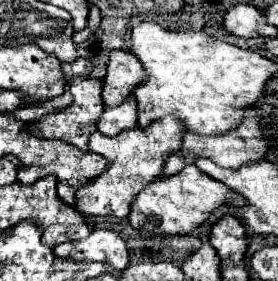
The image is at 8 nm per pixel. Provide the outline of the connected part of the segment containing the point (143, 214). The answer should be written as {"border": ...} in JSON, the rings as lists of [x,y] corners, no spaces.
{"border":[[[186,165],[180,173],[172,177],[156,177],[150,185],[146,185],[146,189],[140,191],[140,195],[136,195],[132,201],[128,221],[134,229],[186,235],[192,233],[202,221],[206,221],[216,207],[228,203],[240,203],[240,199],[236,199],[236,195],[232,195],[232,191],[228,191],[228,187],[222,183],[208,179],[208,175],[198,171],[194,165]]]}

